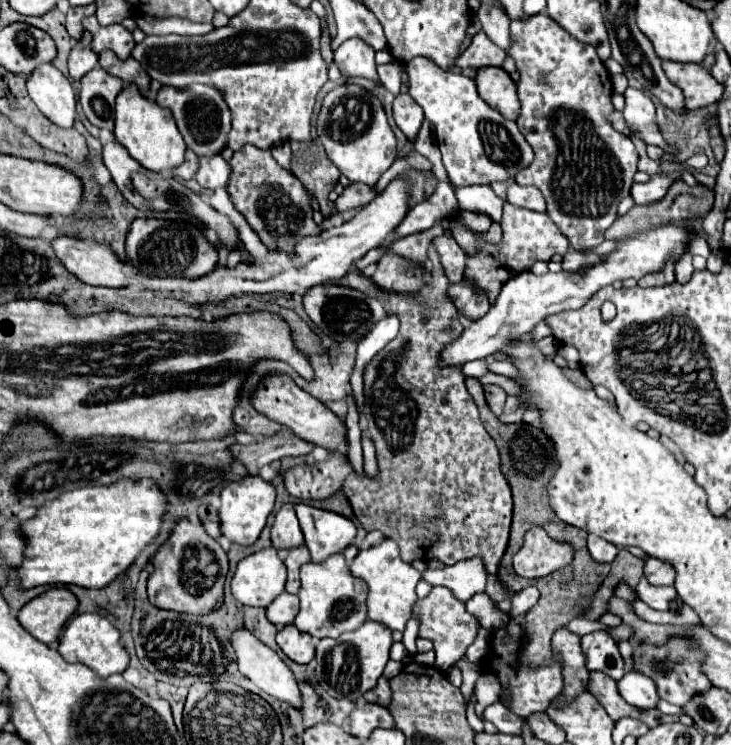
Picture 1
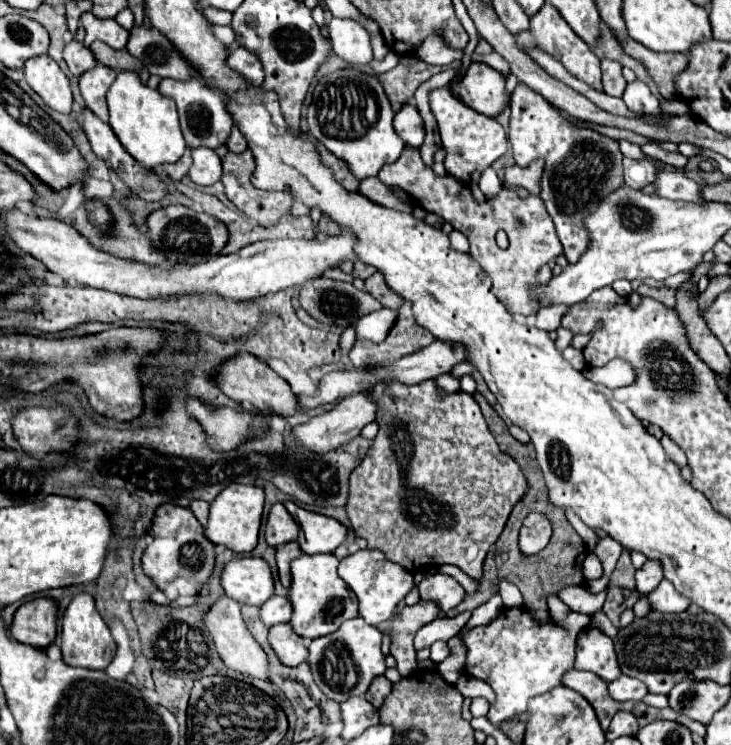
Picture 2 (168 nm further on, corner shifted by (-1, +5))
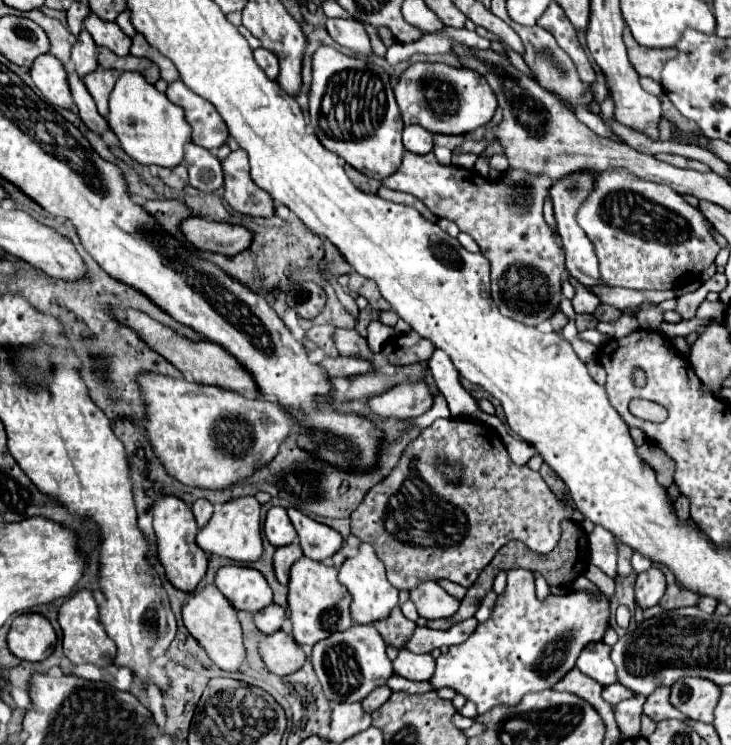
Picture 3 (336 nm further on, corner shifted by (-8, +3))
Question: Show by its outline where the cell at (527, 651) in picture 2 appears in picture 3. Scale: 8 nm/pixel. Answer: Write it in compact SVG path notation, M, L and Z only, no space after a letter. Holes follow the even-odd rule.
M508 570L508 586L504 596L498 596L492 616L478 624L478 628L470 634L470 638L462 644L450 646L446 654L440 654L436 660L436 672L432 676L432 686L442 688L450 686L456 692L464 694L478 706L478 712L490 712L496 706L514 706L522 700L528 692L542 692L552 688L562 676L574 668L578 654L588 642L602 640L604 630L608 626L610 610L608 598L602 596L600 600L592 600L586 592L576 590L560 596L548 596L544 602L536 598L534 580L530 580L528 570Z

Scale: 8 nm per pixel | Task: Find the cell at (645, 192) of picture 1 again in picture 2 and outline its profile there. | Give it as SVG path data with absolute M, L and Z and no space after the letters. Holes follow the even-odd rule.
M683 170L659 174L659 178L655 180L655 186L657 186L657 194L663 196L663 198L705 204L705 200L701 198L701 188L695 186L695 182L691 182L683 174Z

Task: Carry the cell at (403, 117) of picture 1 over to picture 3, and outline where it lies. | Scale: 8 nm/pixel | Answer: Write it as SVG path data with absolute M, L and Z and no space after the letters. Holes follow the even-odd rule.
M420 124L406 126L402 132L402 142L404 142L404 148L414 154L428 154L434 148L432 134L426 132L426 128L422 128Z

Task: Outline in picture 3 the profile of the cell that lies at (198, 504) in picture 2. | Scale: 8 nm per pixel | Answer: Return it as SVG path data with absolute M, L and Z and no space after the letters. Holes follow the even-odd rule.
M196 500L192 504L192 512L196 516L196 522L200 528L204 528L208 524L208 520L212 518L212 504L208 500Z

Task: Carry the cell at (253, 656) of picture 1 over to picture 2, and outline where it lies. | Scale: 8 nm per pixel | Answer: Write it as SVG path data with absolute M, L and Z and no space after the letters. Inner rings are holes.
M227 596L217 598L209 606L209 610L203 614L203 624L209 630L215 650L227 668L237 670L237 672L245 672L245 674L259 678L259 680L267 680L267 656L261 650L261 646L255 642L255 638L251 638L251 632L247 630L245 622L241 618L241 604L239 602L227 598Z

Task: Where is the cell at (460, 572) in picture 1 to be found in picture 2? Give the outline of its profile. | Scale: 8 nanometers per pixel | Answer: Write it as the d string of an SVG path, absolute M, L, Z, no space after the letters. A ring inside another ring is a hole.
M445 574L425 576L421 580L421 584L417 586L417 590L419 590L421 600L435 602L441 612L455 608L463 600L463 594L465 594L461 584L457 580L453 580L451 576L445 576Z

